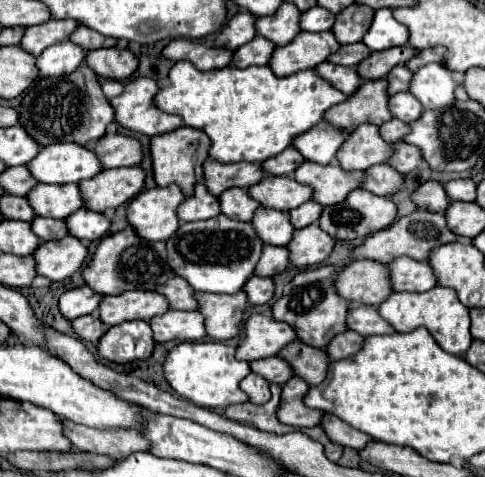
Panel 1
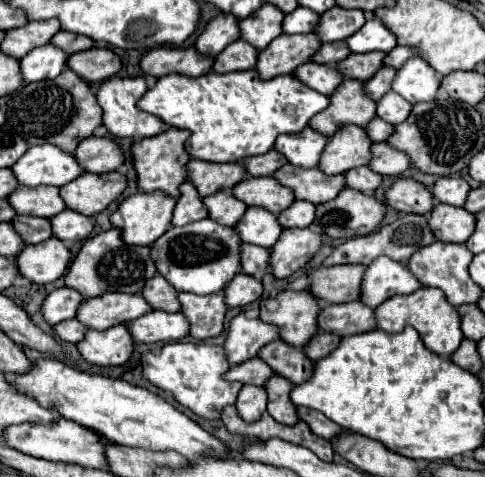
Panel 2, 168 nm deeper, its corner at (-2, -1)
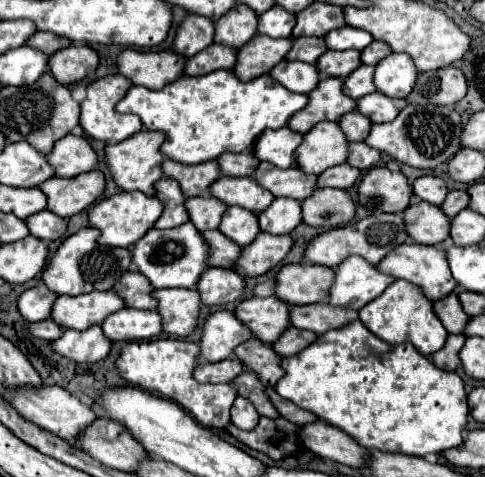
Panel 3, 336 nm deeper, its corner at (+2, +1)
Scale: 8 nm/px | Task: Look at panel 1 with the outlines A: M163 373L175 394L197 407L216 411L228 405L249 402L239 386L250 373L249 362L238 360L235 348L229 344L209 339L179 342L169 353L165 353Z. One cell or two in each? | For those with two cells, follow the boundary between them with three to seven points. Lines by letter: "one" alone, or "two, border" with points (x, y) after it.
A: one

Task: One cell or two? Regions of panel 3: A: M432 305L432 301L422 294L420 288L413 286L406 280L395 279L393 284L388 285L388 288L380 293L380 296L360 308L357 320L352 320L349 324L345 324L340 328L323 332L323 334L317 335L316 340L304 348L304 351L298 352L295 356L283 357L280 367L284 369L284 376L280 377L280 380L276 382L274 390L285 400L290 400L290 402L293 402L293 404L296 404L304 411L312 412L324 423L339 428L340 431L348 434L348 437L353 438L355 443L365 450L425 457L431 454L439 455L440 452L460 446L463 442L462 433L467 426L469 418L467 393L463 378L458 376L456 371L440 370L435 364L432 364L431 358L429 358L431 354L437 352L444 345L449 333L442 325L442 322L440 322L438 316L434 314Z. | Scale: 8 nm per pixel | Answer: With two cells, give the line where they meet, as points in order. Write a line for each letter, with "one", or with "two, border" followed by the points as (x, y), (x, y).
A: two, border (358, 319), (381, 339), (392, 344), (407, 341), (428, 357)

